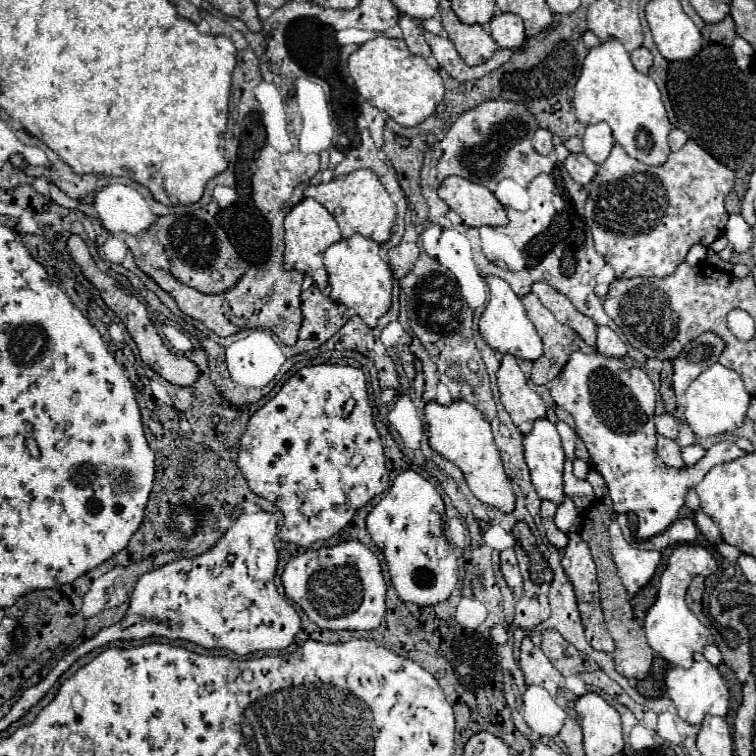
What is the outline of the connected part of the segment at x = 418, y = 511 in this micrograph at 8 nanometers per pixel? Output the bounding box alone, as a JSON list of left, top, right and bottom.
[366,471,458,607]

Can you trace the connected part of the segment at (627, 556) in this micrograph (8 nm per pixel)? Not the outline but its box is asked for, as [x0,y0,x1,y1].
[608,515,660,595]

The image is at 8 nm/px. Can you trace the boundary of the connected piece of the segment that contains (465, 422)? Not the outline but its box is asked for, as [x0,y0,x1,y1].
[424,401,514,513]

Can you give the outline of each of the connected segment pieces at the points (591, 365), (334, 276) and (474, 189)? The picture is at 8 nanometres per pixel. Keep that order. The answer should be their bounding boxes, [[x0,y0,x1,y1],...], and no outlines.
[[548,351,746,541],[324,235,392,327],[438,177,508,227]]

